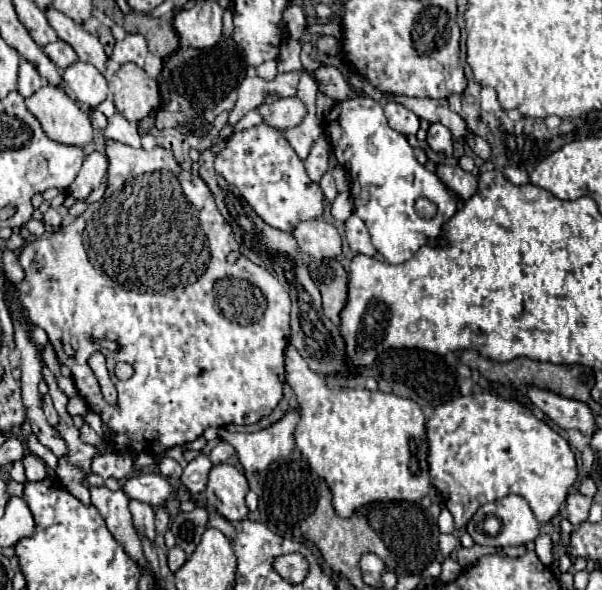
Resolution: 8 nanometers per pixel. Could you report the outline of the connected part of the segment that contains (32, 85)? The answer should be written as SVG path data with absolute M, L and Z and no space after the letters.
M21 59L21 63L19 63L19 95L31 97L39 87L41 87L39 73L35 71L35 67L31 67L31 63Z

